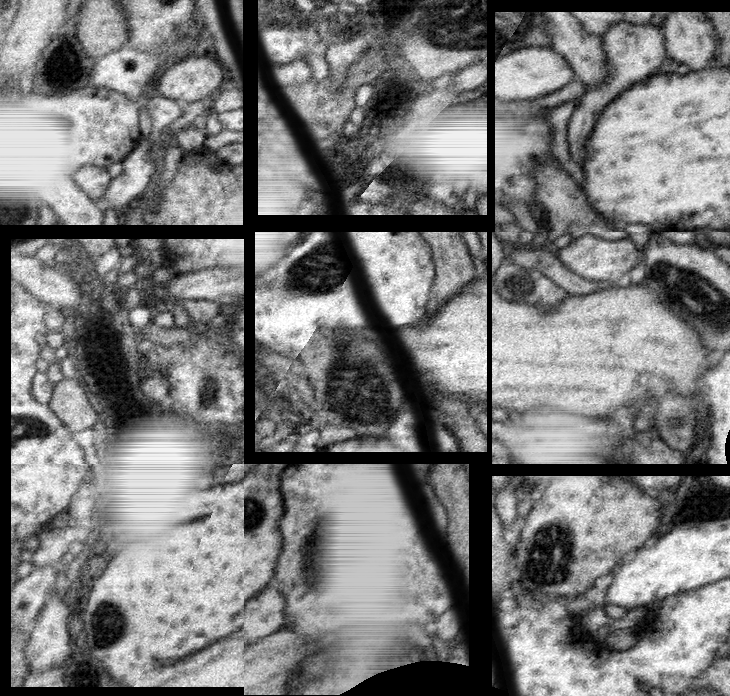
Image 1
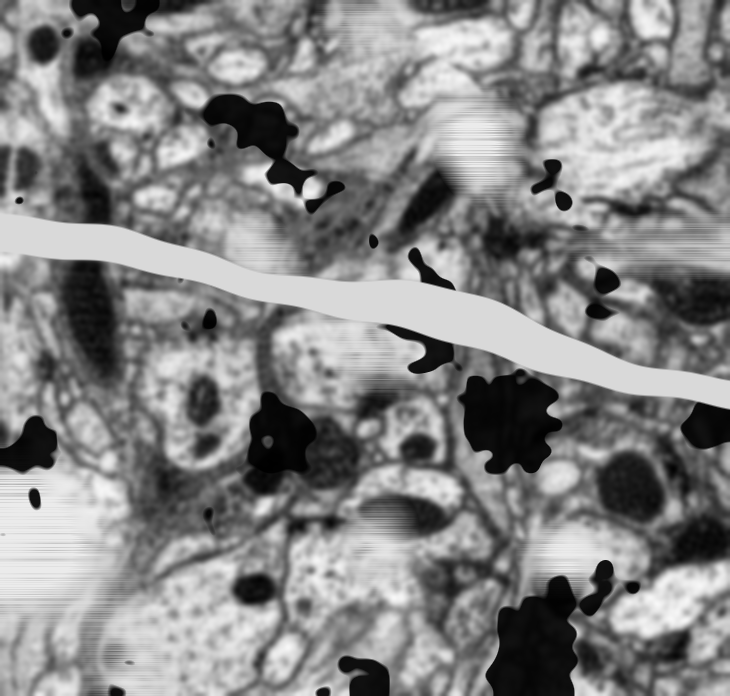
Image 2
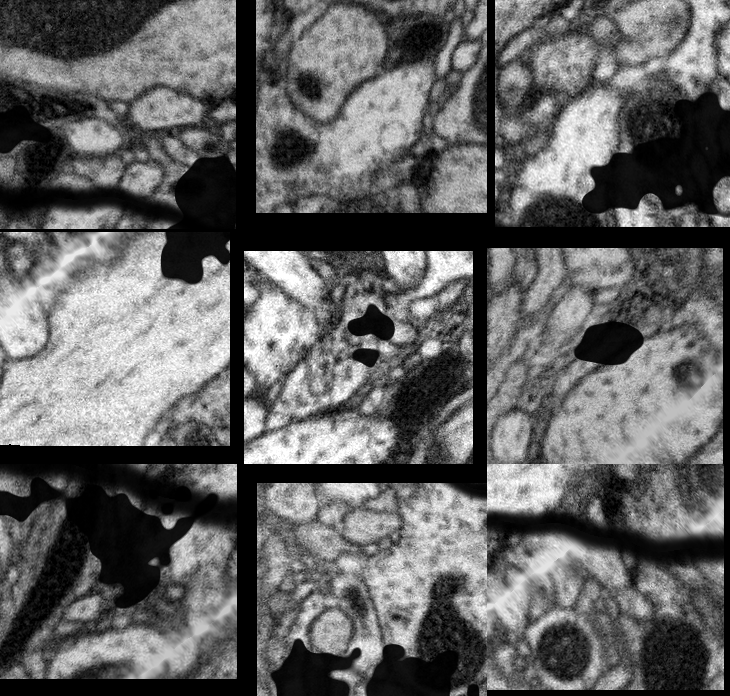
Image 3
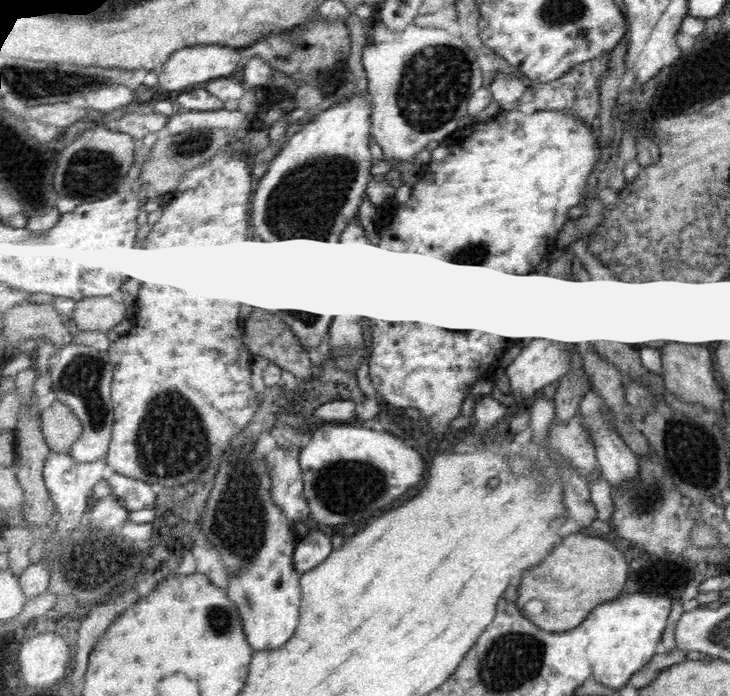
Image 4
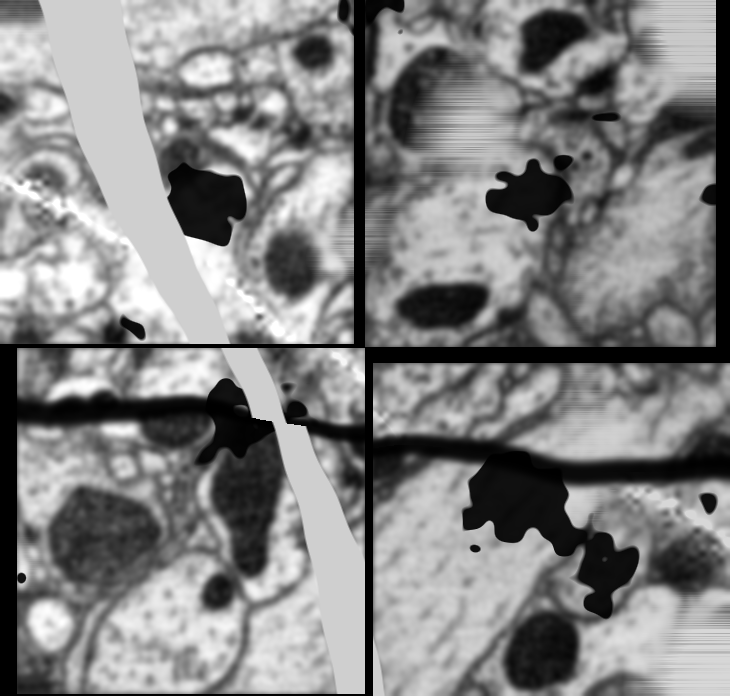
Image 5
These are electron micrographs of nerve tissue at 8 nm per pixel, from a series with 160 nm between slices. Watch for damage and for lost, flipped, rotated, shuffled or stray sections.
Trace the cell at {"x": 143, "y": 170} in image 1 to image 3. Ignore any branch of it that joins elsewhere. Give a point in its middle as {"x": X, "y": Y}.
{"x": 143, "y": 179}

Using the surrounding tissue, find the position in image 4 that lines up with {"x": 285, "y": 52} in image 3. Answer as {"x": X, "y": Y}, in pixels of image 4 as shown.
{"x": 520, "y": 566}

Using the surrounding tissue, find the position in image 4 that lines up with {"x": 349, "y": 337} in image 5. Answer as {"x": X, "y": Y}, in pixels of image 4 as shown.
{"x": 355, "y": 357}

